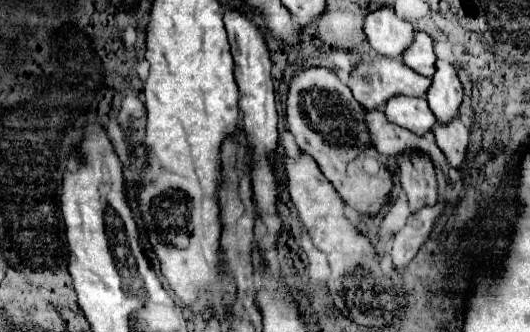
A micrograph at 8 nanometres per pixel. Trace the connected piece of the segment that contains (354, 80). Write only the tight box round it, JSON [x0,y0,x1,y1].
[348,55,430,107]

